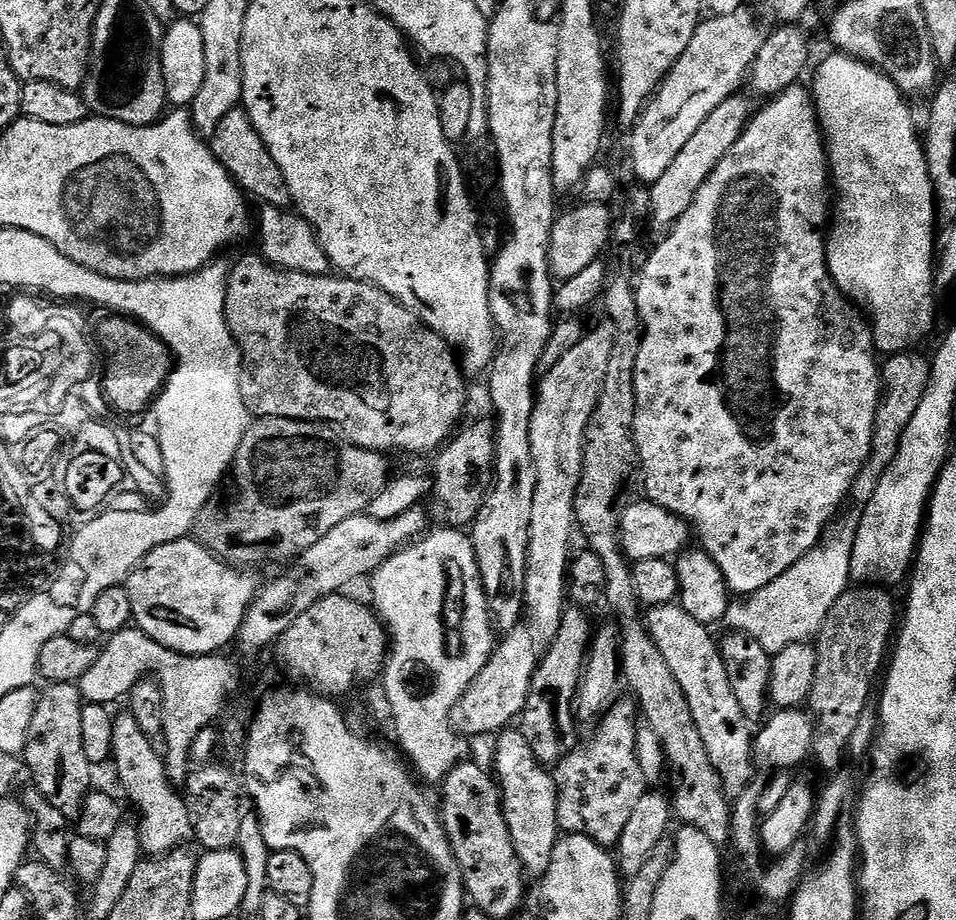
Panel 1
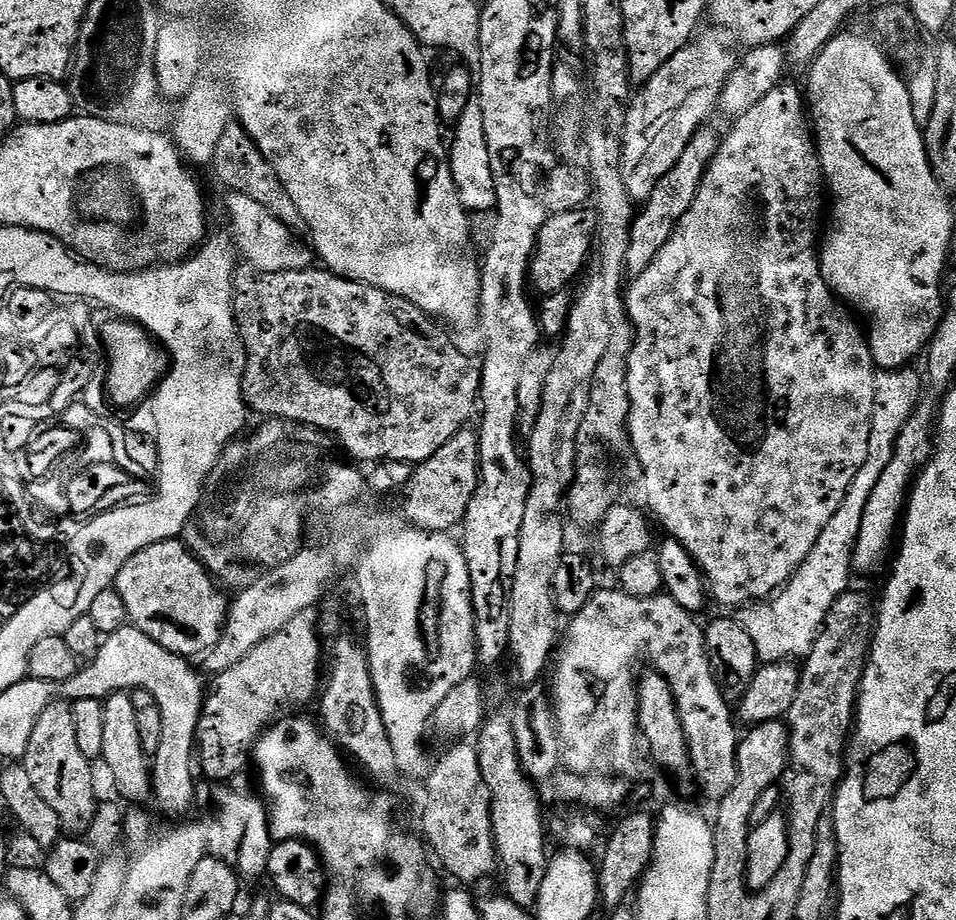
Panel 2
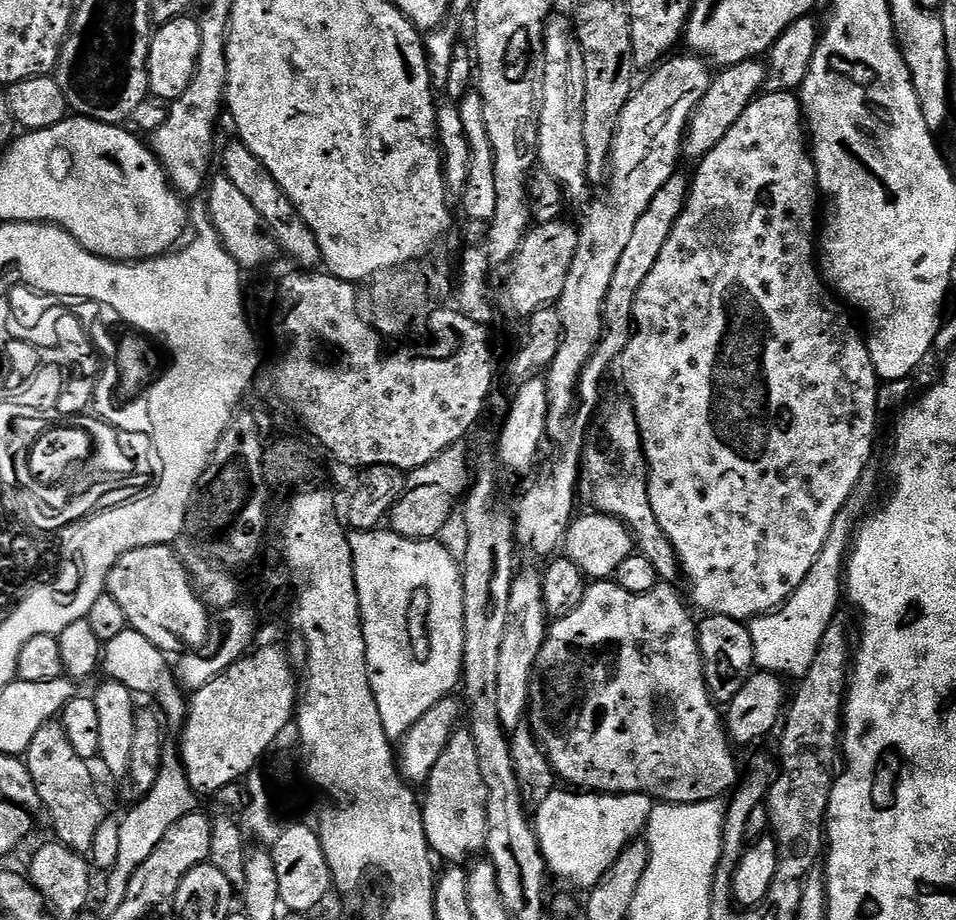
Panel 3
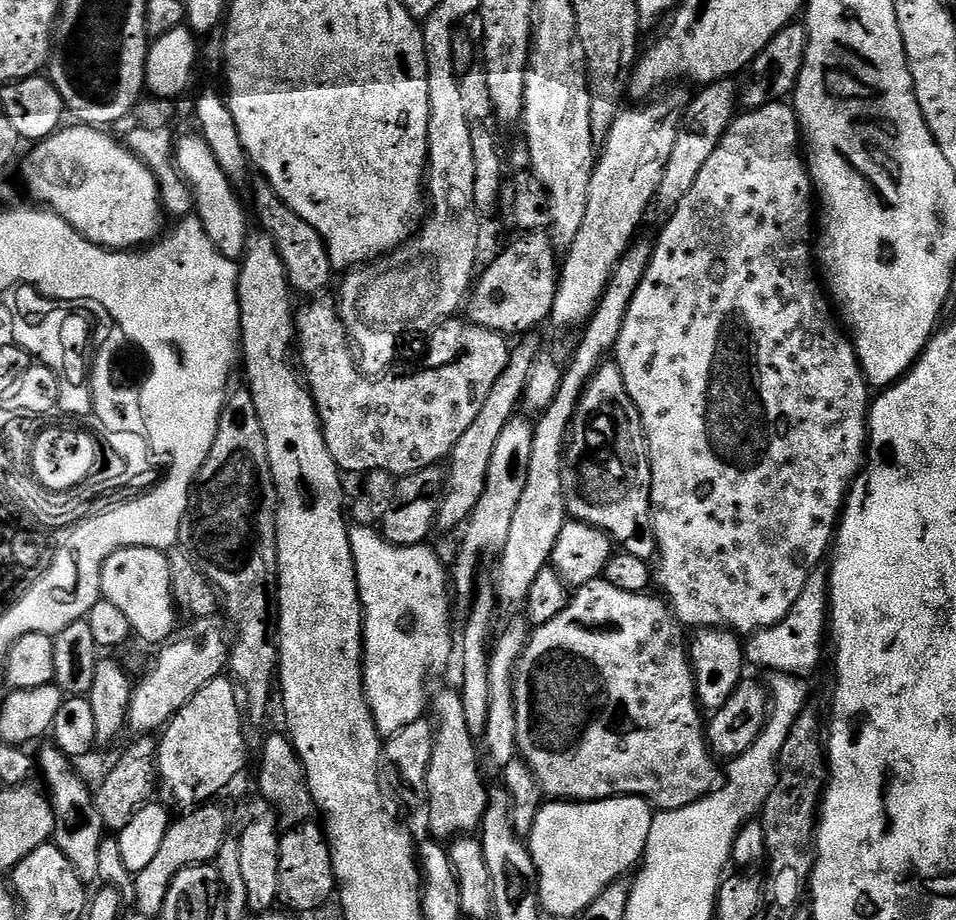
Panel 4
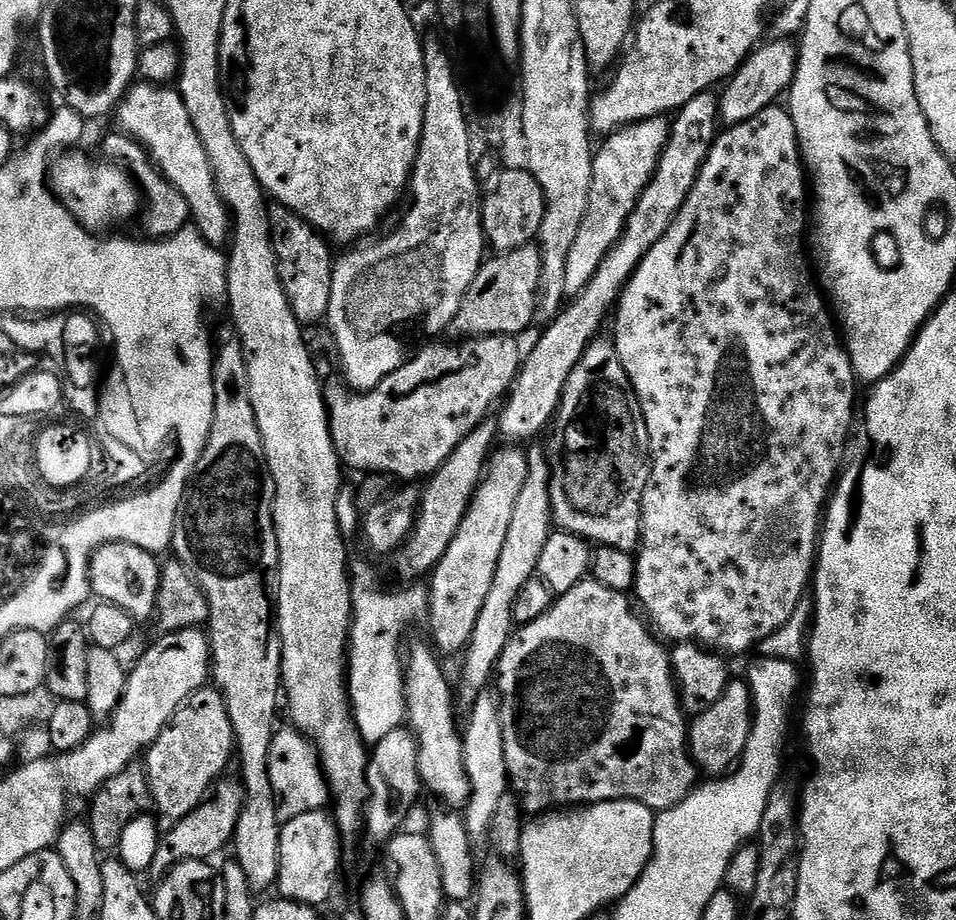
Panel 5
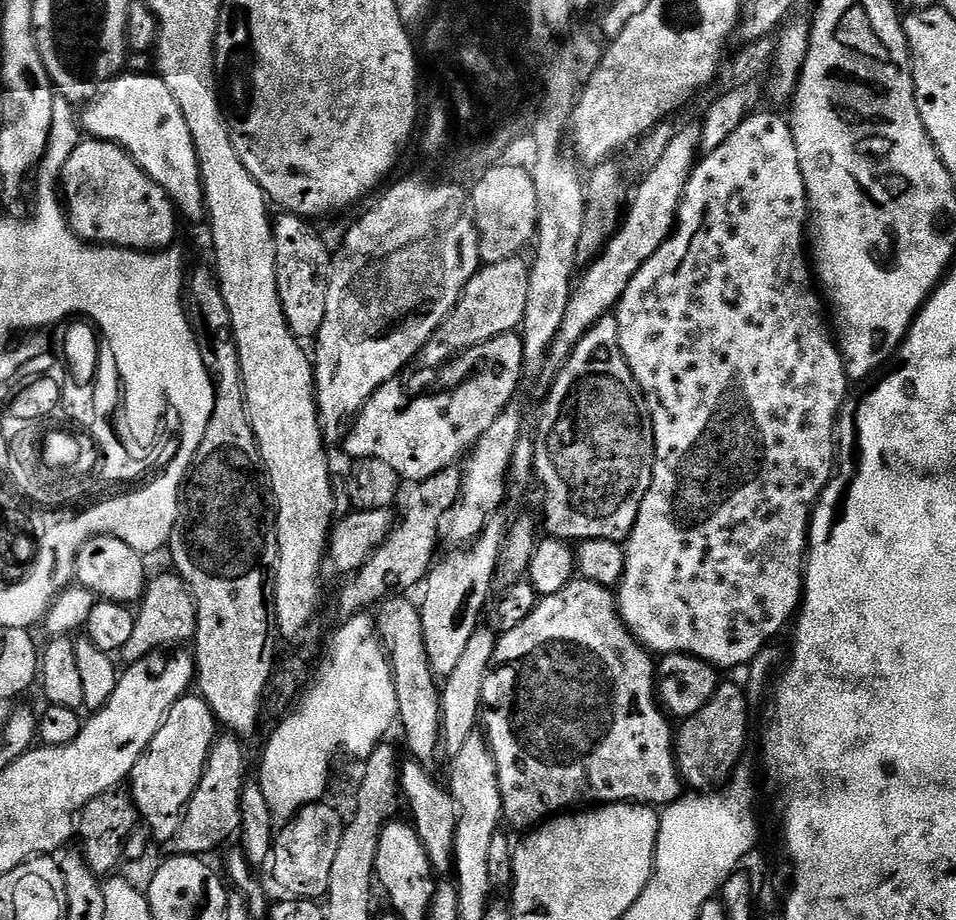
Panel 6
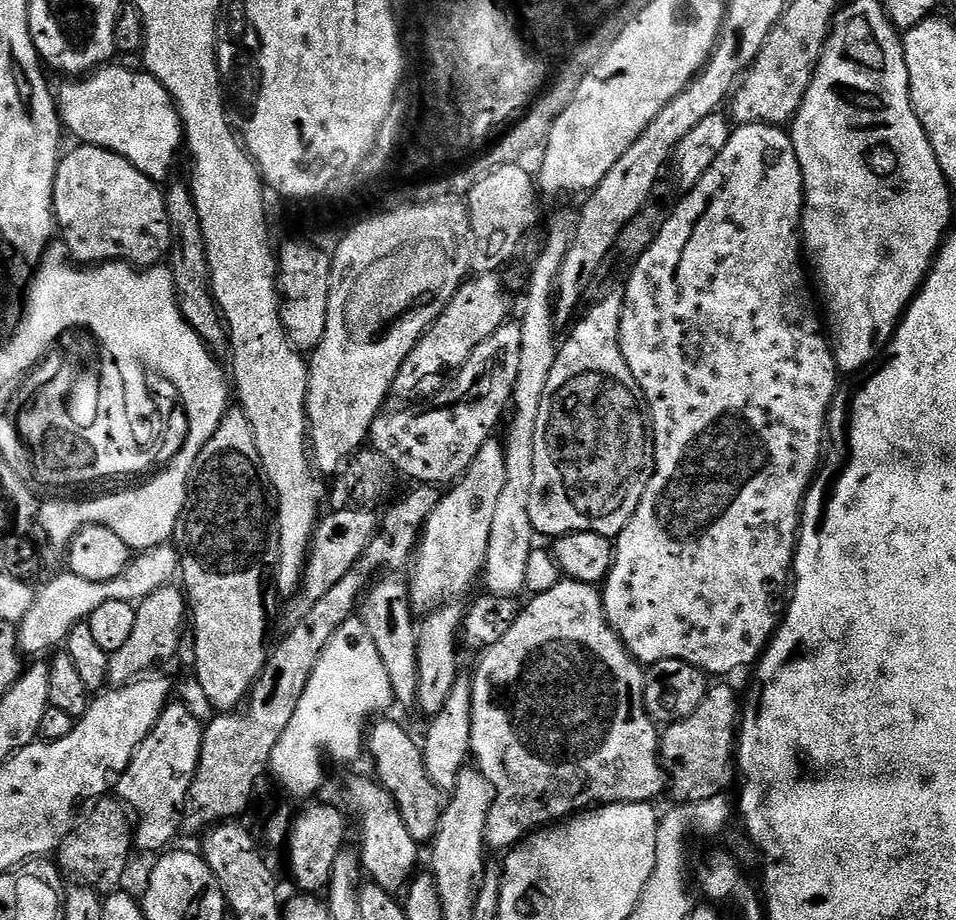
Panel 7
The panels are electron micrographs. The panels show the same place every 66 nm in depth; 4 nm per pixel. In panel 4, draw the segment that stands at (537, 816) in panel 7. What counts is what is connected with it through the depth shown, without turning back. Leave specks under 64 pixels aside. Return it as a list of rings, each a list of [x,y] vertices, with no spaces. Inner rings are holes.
[[[603,578],[586,582],[575,589],[568,605],[557,617],[545,625],[537,627],[528,637],[528,644],[520,661],[516,663],[514,683],[516,685],[516,751],[528,763],[530,770],[538,778],[545,797],[558,800],[605,800],[611,796],[640,796],[648,801],[653,809],[661,812],[678,810],[701,800],[717,787],[717,757],[708,747],[706,720],[696,699],[696,683],[692,677],[692,664],[688,660],[689,641],[686,629],[672,612],[668,601],[659,595],[630,594],[610,586]]]

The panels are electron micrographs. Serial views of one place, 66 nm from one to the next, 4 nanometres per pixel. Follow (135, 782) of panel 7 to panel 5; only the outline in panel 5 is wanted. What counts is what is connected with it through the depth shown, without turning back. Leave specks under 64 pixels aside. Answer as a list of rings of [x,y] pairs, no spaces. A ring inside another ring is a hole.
[[[215,686],[199,688],[184,705],[176,711],[174,718],[158,734],[153,744],[146,749],[146,767],[148,770],[148,785],[152,795],[155,815],[164,826],[177,824],[190,810],[194,810],[213,791],[217,780],[225,775],[228,763],[233,763],[236,739],[230,722],[230,714],[226,710],[226,702],[220,689]]]

